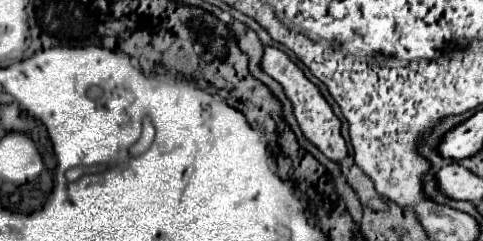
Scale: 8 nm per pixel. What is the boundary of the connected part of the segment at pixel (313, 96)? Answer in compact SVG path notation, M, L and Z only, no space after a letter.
M270 46L264 48L262 68L264 68L266 74L270 74L276 82L282 84L284 94L292 102L292 112L294 112L294 118L296 118L296 122L298 122L304 138L308 142L312 142L326 158L330 158L334 162L340 162L346 156L346 142L344 142L344 138L340 134L340 120L334 116L332 108L322 98L320 90L304 76L304 72L284 52L280 52L276 48L270 48Z

